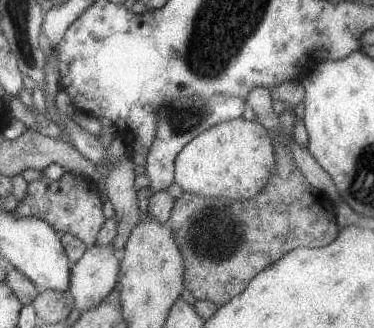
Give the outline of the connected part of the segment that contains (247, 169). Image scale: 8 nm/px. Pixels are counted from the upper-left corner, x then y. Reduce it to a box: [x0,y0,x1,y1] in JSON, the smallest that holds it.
[174,120,275,200]

